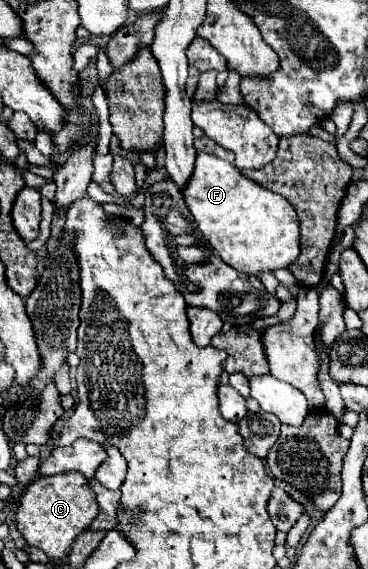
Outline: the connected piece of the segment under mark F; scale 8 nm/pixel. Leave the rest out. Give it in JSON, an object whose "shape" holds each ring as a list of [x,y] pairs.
{"shape":[[[196,152],[194,172],[182,190],[184,202],[204,238],[220,258],[242,274],[272,272],[286,268],[300,254],[300,228],[296,210],[282,196],[262,190],[254,180],[240,174],[228,160],[208,152]]]}

